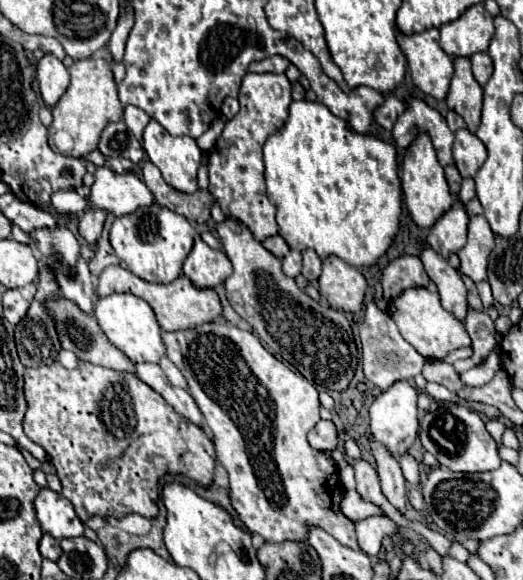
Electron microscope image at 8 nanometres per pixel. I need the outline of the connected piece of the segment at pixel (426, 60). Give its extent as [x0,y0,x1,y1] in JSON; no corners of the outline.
[396,28,454,98]

